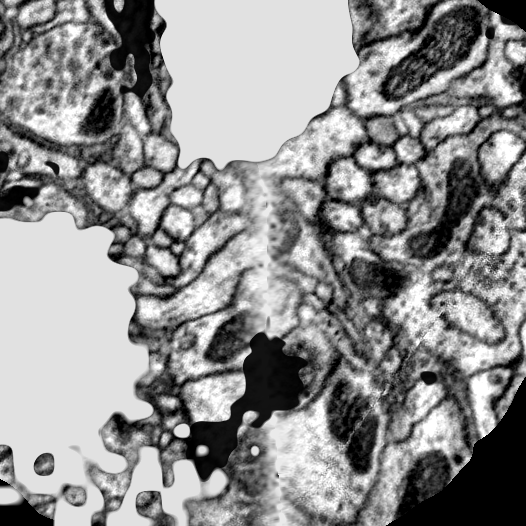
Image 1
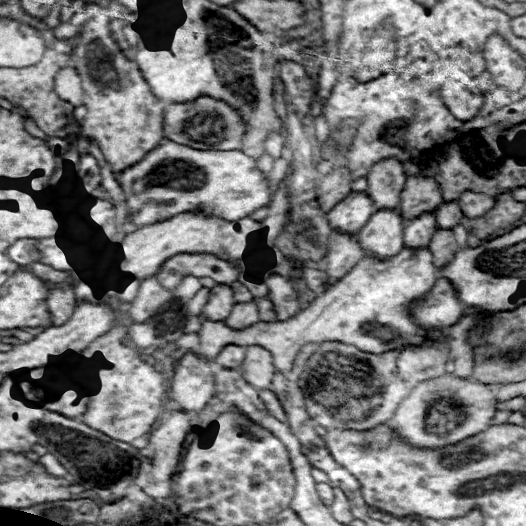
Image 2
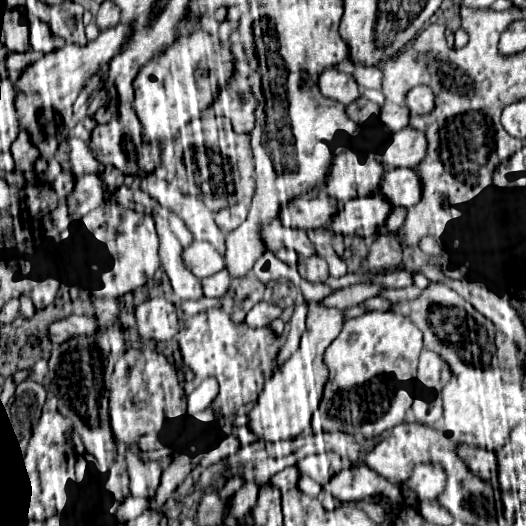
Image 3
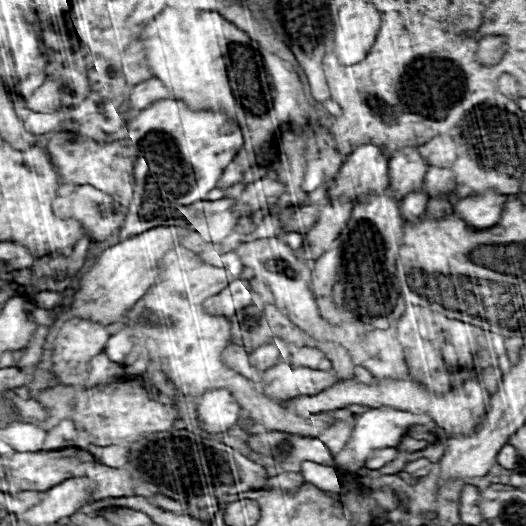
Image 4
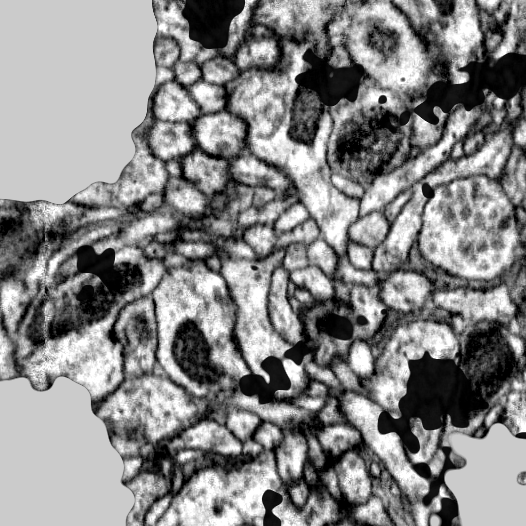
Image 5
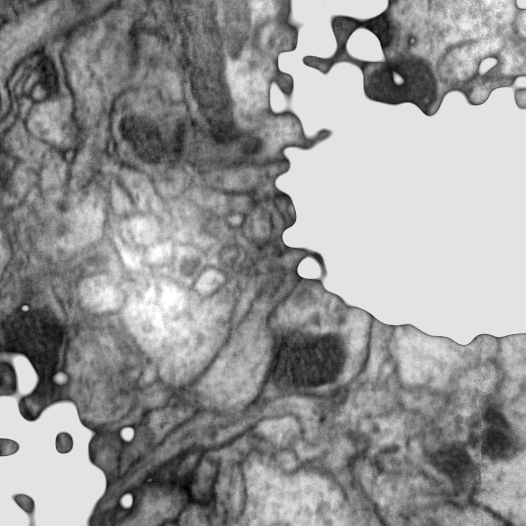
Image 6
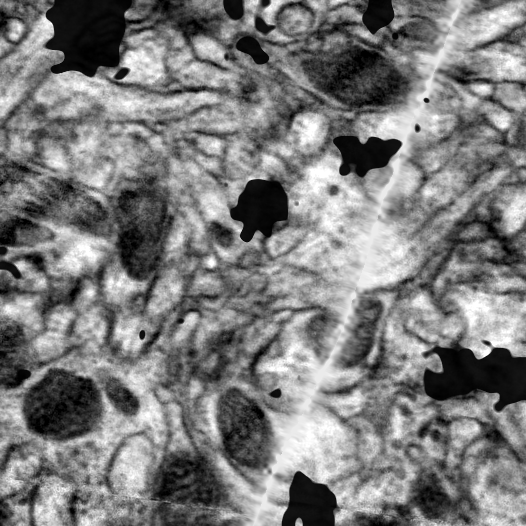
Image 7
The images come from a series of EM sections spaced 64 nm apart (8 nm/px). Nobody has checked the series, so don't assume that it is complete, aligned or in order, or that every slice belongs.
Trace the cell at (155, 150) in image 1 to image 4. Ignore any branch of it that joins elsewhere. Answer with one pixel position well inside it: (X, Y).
(283, 382)

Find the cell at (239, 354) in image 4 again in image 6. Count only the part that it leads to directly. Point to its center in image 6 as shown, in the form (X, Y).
(131, 259)

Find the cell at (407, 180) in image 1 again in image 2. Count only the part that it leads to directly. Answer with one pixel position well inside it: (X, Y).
(420, 194)

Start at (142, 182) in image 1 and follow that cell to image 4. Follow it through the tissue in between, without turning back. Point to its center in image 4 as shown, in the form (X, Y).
(266, 356)

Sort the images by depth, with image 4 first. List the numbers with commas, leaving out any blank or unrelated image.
4, 7, 6, 3, 5, 2, 1

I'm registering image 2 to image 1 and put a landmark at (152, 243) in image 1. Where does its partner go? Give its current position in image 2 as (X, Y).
(190, 298)

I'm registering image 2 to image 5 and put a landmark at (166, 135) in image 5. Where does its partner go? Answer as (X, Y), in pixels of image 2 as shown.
(387, 192)

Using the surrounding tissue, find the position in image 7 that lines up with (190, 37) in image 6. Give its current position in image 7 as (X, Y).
(39, 189)

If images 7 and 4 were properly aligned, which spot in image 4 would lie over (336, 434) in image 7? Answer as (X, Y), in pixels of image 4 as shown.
(160, 60)

